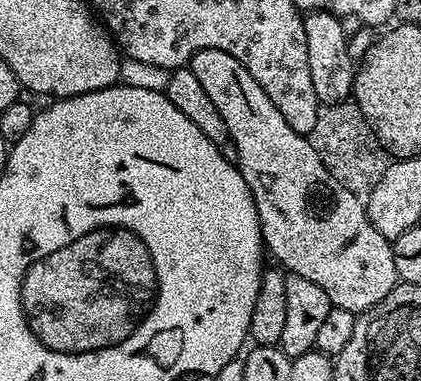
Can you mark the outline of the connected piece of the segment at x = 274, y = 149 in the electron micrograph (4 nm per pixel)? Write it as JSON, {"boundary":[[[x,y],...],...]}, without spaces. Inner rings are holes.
{"boundary":[[[205,49],[192,55],[188,67],[204,86],[216,111],[220,111],[230,132],[230,140],[236,145],[239,155],[237,167],[254,196],[258,222],[262,225],[262,243],[269,256],[271,253],[287,274],[295,273],[316,283],[316,287],[328,295],[335,309],[352,311],[357,315],[380,303],[380,299],[384,299],[384,295],[388,295],[399,284],[394,247],[389,239],[376,231],[376,227],[372,227],[363,198],[336,184],[320,155],[316,155],[316,147],[312,147],[309,136],[288,127],[284,115],[276,111],[276,103],[272,103],[264,87],[260,87],[260,83],[248,75],[240,59],[232,59],[228,51]]]}

